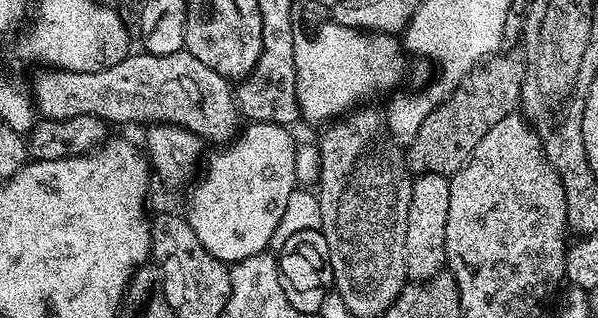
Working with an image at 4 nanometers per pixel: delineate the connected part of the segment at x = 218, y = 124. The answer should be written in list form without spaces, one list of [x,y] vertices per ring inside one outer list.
[[[187,50],[150,56],[147,54],[129,54],[122,62],[97,72],[62,72],[44,70],[30,87],[30,95],[35,101],[37,113],[45,120],[65,120],[75,116],[96,116],[105,122],[116,124],[177,124],[200,137],[201,141],[212,143],[212,146],[223,146],[237,135],[242,124],[240,109],[236,106],[234,88],[206,62],[198,62],[194,54]]]

